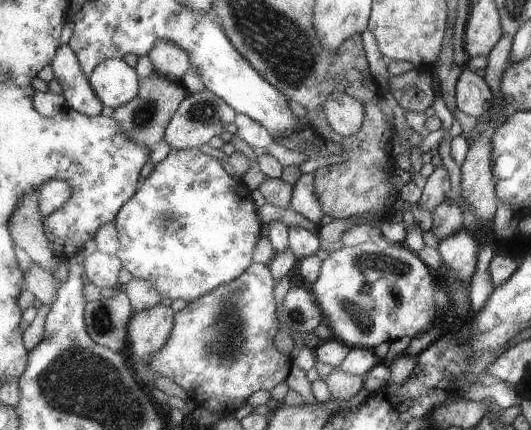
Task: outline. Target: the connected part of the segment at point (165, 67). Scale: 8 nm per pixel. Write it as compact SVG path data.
M161 40L148 53L154 61L157 72L176 82L181 82L183 76L192 68L189 53L171 40Z

